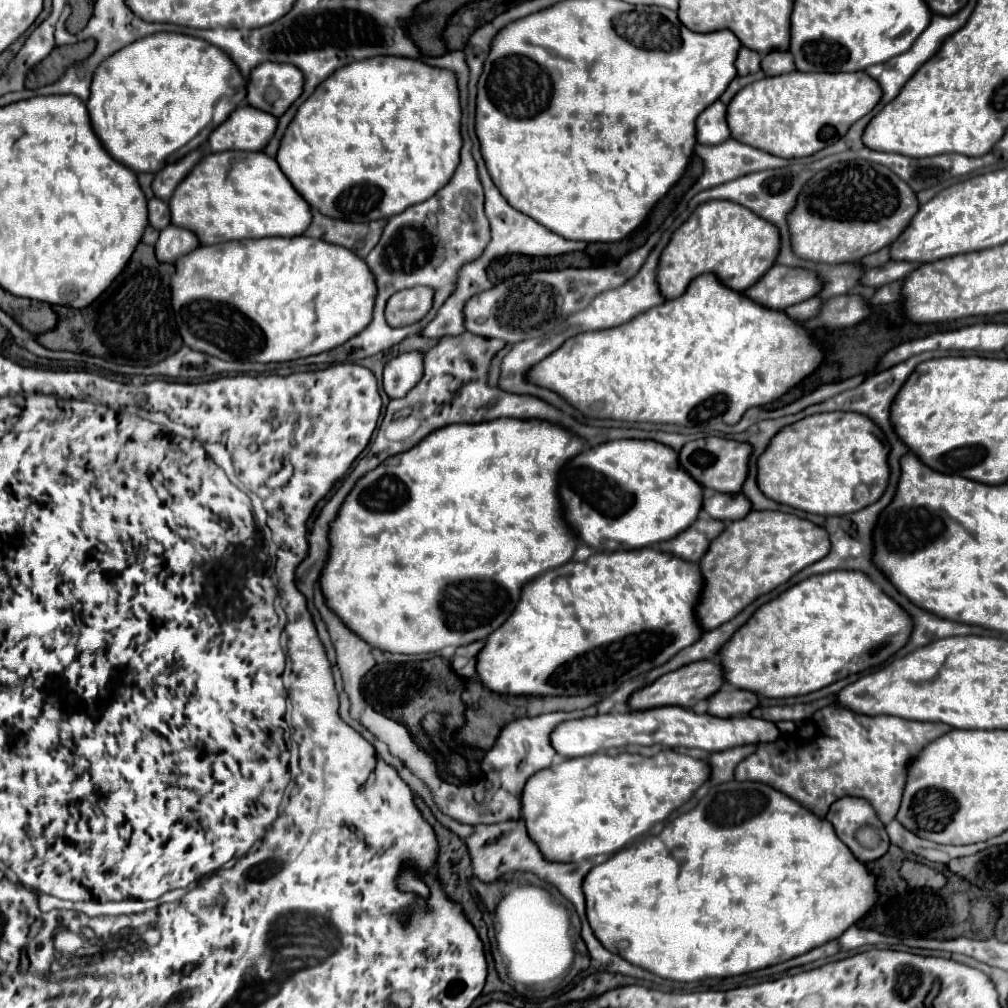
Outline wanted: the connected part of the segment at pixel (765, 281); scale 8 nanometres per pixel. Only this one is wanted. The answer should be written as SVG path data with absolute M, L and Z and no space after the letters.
M775 264L755 286L745 290L745 294L761 306L785 310L797 302L817 296L821 288L817 272Z

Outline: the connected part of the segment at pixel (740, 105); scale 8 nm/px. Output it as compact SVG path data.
M793 70L745 86L727 106L731 138L779 158L805 158L843 138L851 124L869 114L883 90L865 72L807 74Z

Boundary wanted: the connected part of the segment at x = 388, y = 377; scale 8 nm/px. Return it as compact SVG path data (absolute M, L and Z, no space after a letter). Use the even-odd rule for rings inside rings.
M401 354L385 364L383 390L393 398L403 398L423 376L423 354Z

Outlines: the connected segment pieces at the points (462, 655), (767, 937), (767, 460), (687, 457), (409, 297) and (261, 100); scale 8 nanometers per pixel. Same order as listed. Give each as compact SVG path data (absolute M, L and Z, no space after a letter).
M485 640L481 642L473 642L469 646L461 646L457 648L455 656L451 658L451 666L459 676L471 678L475 676L475 664L477 664L477 654L481 652L481 648L485 646Z
M737 780L711 786L709 794L703 800L699 800L699 804L693 810L671 820L659 836L645 836L643 840L633 842L631 846L615 852L607 862L593 866L583 882L583 892L587 900L587 920L595 936L603 942L603 946L607 946L607 950L647 972L677 982L697 982L705 978L737 976L801 956L817 946L823 946L839 938L843 930L851 928L859 918L863 918L863 914L867 914L867 910L871 910L871 906L875 904L875 894L879 894L875 890L875 876L837 838L833 826L825 818L811 814L799 802L787 798L785 794L779 794L779 790L771 786L765 786L761 782L737 782Z
M825 412L789 424L771 440L769 448L757 462L759 488L775 502L821 516L851 514L855 510L861 510L877 502L889 484L891 470L887 462L887 452L891 452L891 446L885 446L879 434L879 426L869 416L857 412Z
M719 436L699 438L693 442L687 442L679 452L679 464L705 488L713 488L717 492L735 494L741 492L741 486L747 478L749 470L749 458L751 458L751 444L747 442L735 442Z
M415 286L393 294L385 308L387 322L417 322L429 310L433 302L435 290L429 286Z
M263 62L251 72L247 102L279 118L301 96L303 84L303 72L297 66Z

